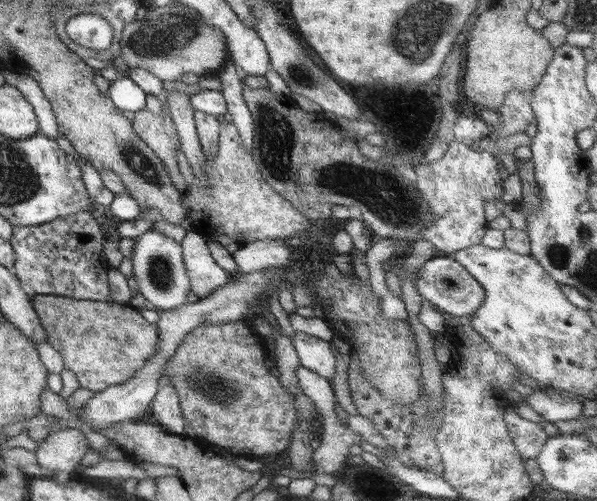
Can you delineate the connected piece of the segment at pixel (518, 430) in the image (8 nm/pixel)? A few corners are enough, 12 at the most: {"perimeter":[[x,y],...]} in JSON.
{"perimeter":[[507,404],[502,418],[518,454],[536,458],[548,440],[538,423]]}

